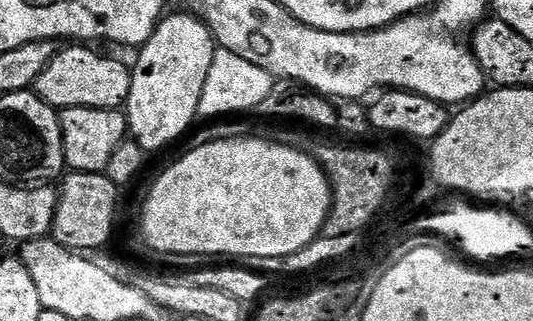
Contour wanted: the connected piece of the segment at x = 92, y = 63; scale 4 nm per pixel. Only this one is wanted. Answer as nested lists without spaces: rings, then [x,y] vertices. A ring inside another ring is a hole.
[[[68,45],[57,50],[54,61],[46,65],[38,77],[35,92],[51,107],[89,107],[90,109],[120,109],[128,102],[132,73],[129,64],[119,63],[108,55],[99,55],[88,45]]]

